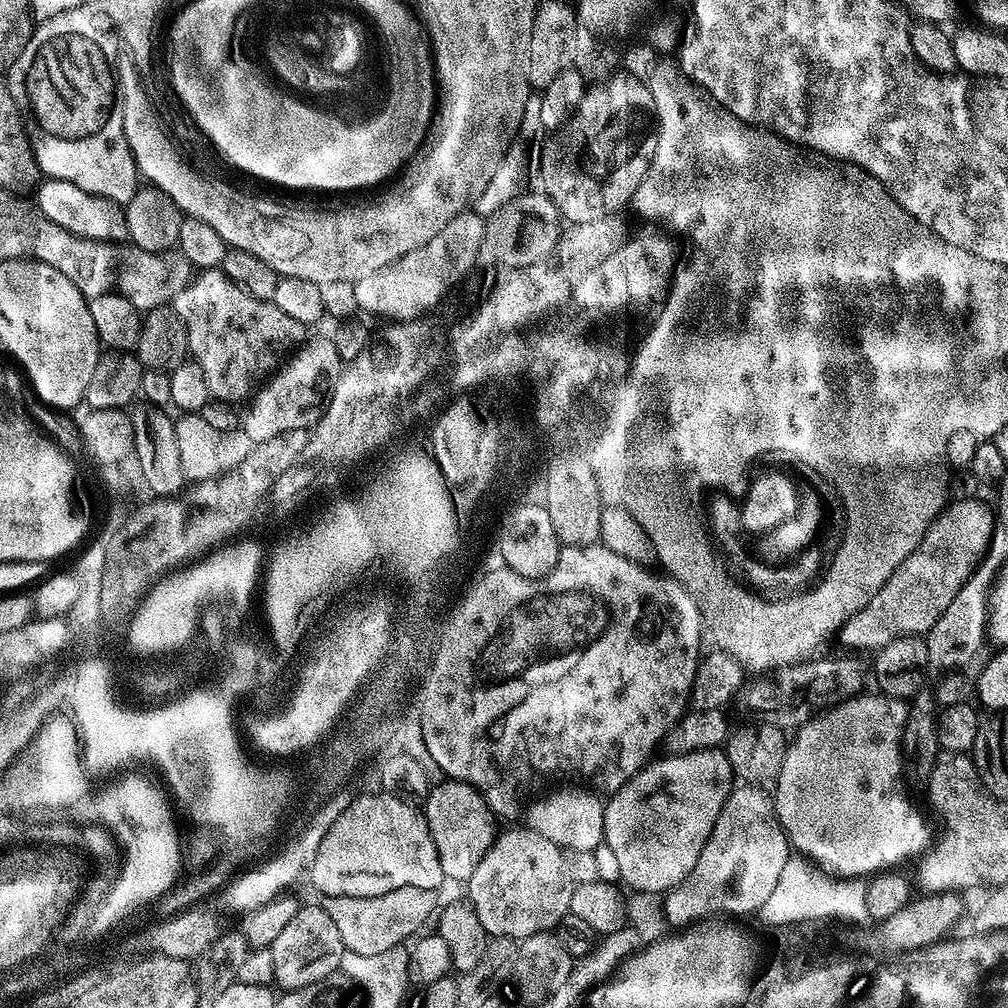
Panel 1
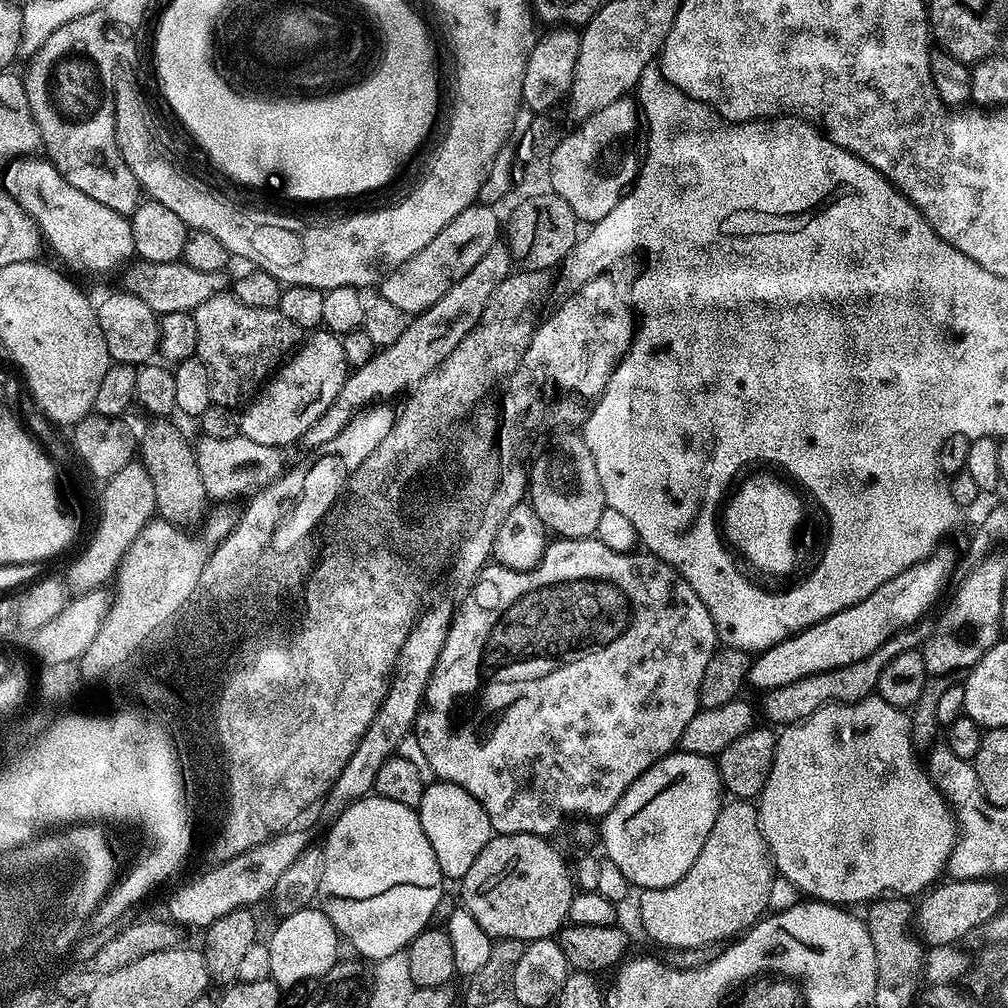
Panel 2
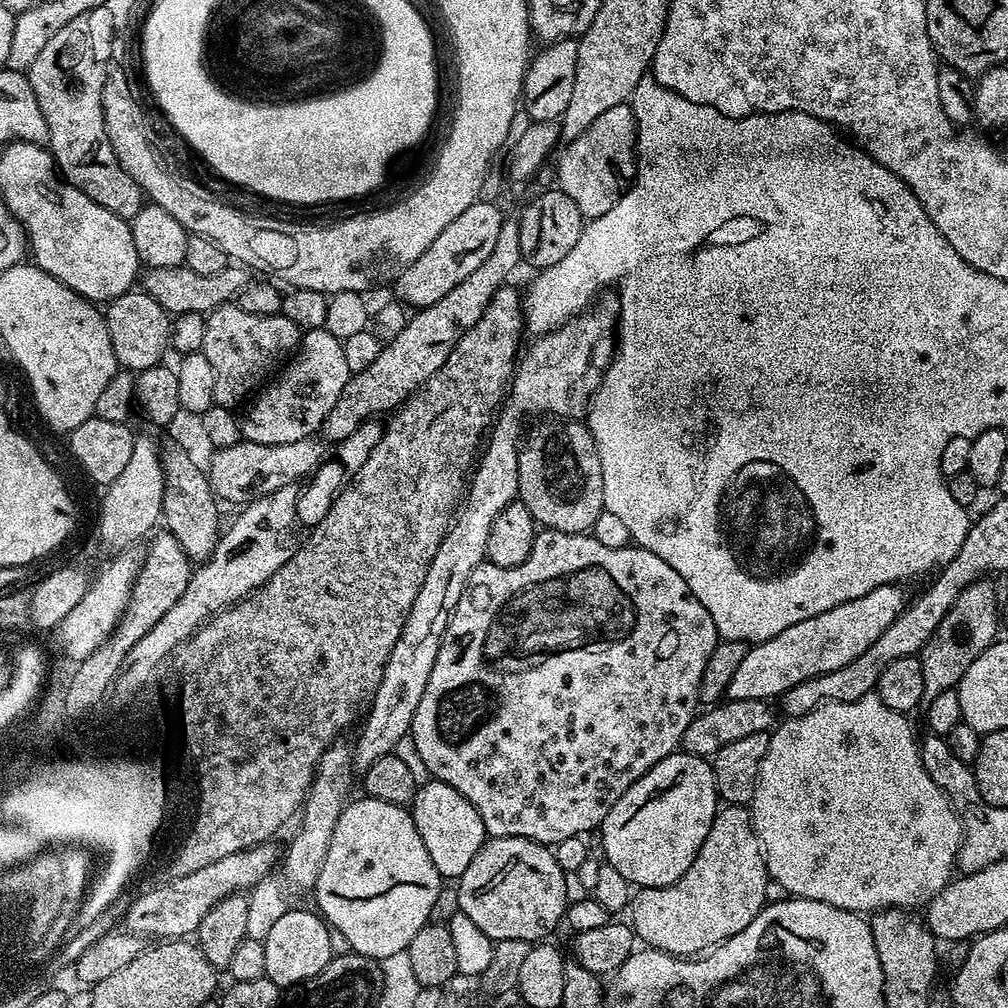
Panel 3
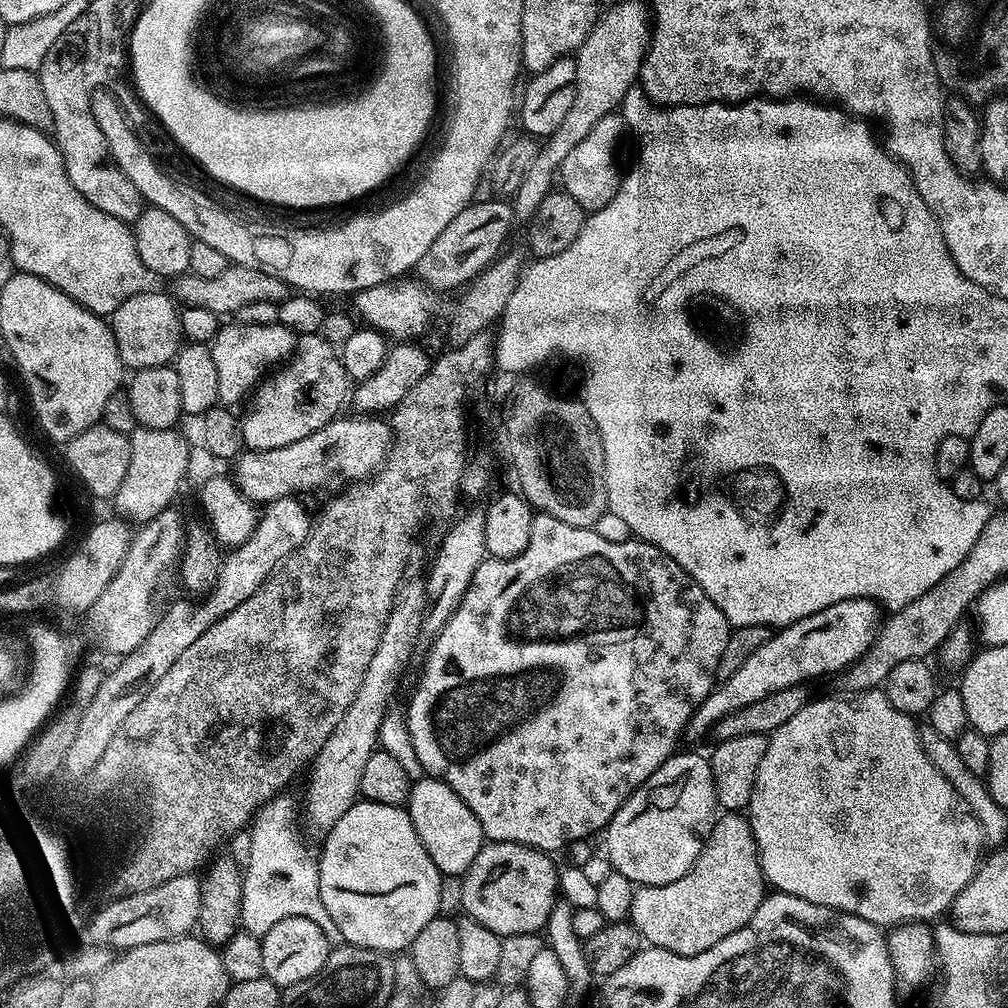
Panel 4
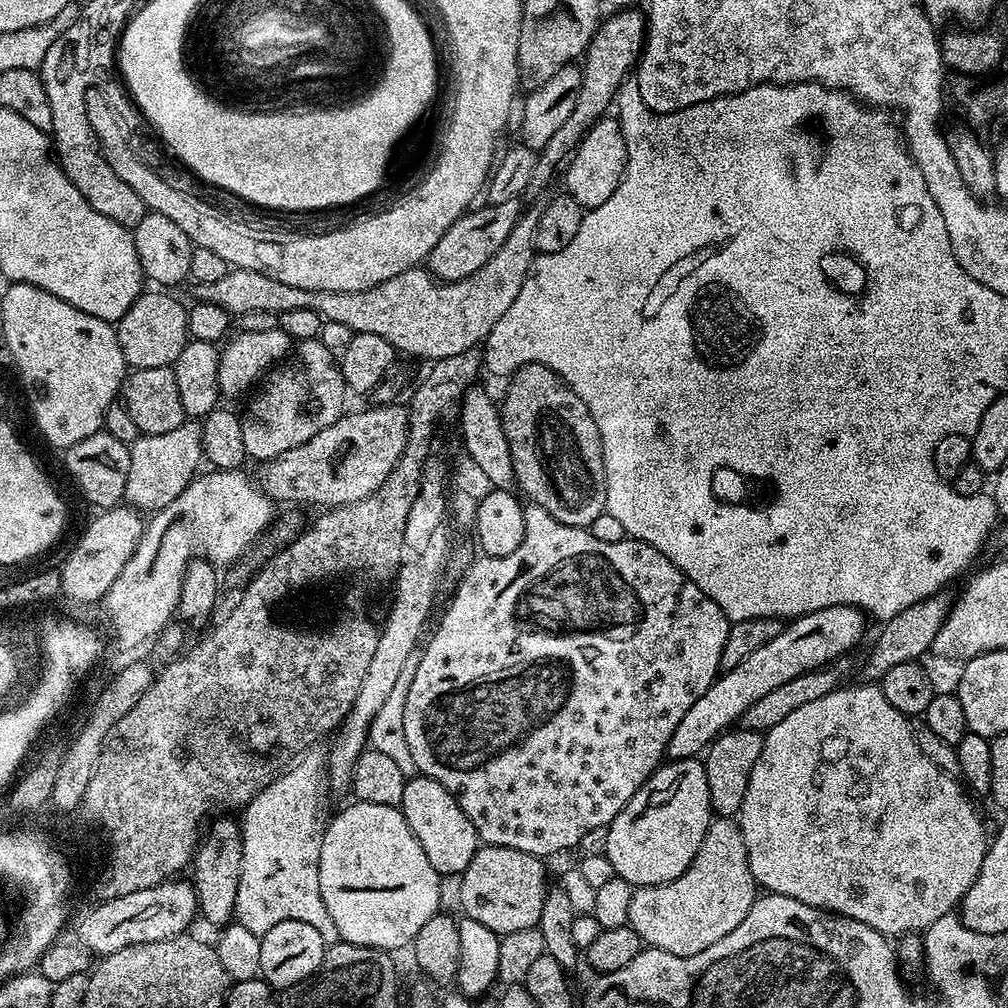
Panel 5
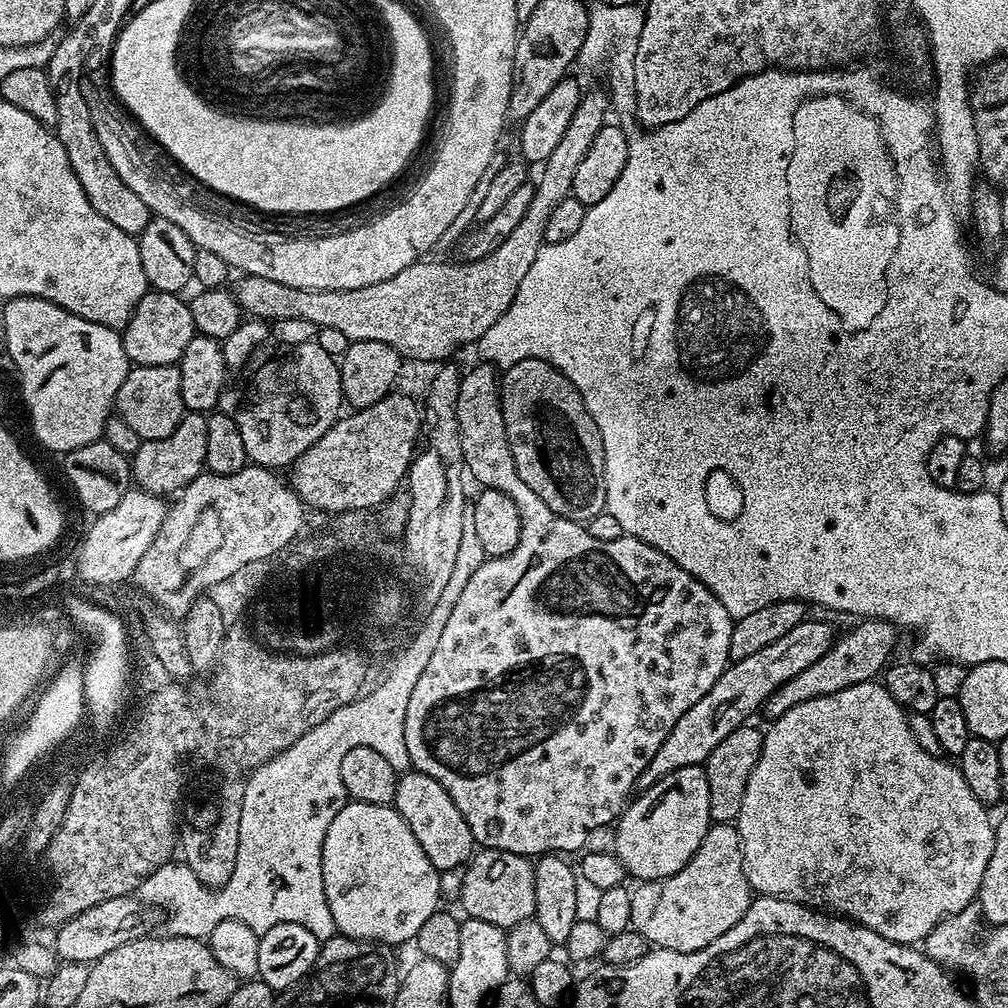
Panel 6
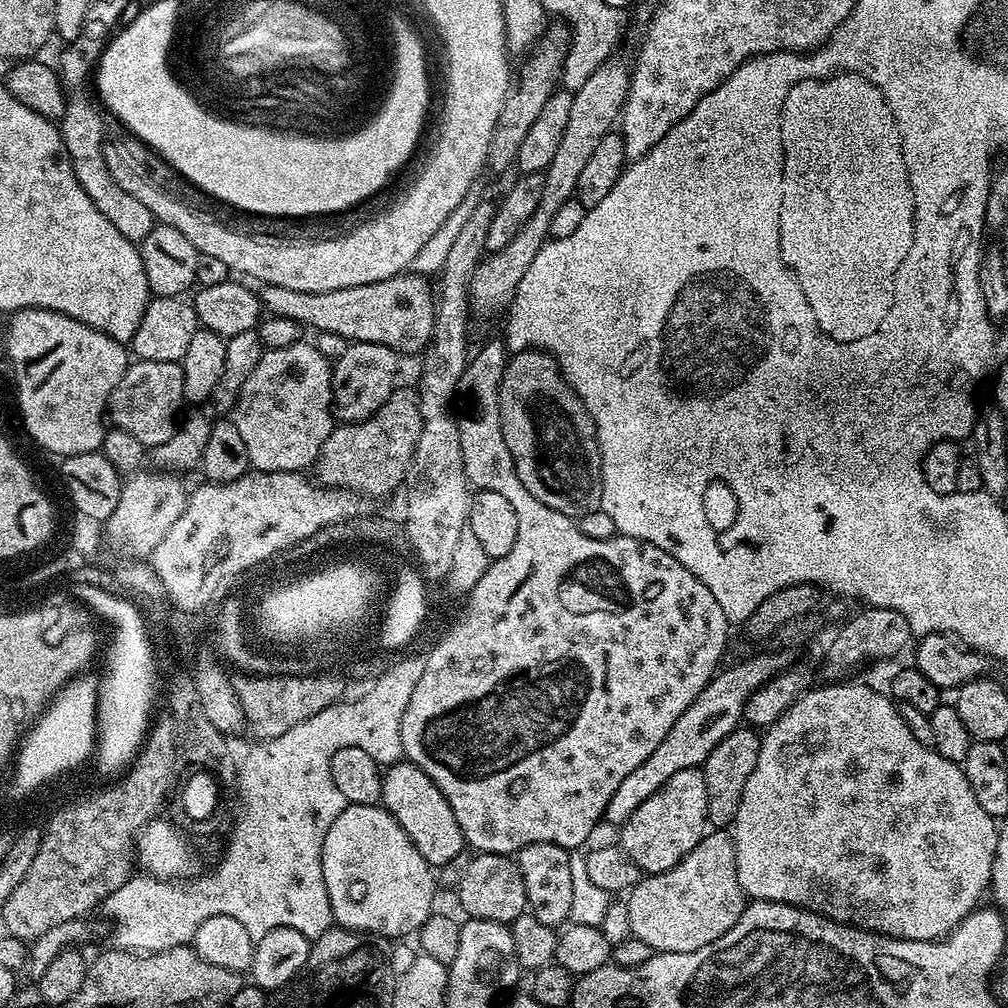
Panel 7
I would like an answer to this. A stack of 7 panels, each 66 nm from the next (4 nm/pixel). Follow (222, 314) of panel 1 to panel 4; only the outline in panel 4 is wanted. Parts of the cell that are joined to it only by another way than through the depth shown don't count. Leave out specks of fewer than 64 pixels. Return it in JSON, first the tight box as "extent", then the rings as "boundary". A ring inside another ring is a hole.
{"extent":[211,322,298,406],"boundary":[[[232,322],[232,324],[225,323],[220,329],[216,332],[216,337],[212,339],[211,342],[211,349],[212,353],[214,354],[214,366],[218,369],[218,401],[221,405],[224,406],[236,406],[236,403],[239,402],[240,399],[243,401],[245,397],[249,395],[275,369],[277,366],[283,365],[285,361],[291,357],[292,353],[296,350],[296,342],[298,336],[297,333],[291,332],[285,324],[282,323],[275,323],[275,324],[268,324],[268,325],[250,325],[250,324],[241,324],[239,322]]]}

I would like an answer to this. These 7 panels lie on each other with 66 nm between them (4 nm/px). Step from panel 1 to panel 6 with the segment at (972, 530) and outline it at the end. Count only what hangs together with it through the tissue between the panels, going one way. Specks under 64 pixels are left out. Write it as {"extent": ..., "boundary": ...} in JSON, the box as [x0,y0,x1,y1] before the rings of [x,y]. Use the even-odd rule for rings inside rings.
{"extent":[639,618,833,789],"boundary":[[[805,618],[770,646],[755,651],[741,661],[729,663],[718,682],[714,682],[714,686],[710,686],[710,690],[706,690],[706,694],[702,694],[702,698],[698,698],[698,702],[694,702],[694,706],[690,706],[690,710],[686,710],[686,714],[678,718],[678,723],[674,730],[670,730],[666,742],[662,742],[658,754],[650,758],[650,766],[642,770],[639,787],[645,789],[654,786],[654,782],[666,778],[666,774],[682,766],[703,765],[714,746],[718,746],[718,742],[722,742],[726,734],[751,721],[751,716],[763,709],[769,694],[778,690],[778,686],[790,682],[790,678],[802,674],[806,666],[814,666],[814,662],[818,662],[822,654],[830,651],[833,643],[832,628],[826,621]]]}

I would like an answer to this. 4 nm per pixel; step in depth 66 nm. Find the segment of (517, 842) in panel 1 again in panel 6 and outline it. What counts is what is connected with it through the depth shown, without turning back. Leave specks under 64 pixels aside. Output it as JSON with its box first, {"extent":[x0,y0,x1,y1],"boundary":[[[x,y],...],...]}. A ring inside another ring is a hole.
{"extent":[458,848,536,930],"boundary":[[[480,848],[464,868],[458,904],[464,907],[465,917],[505,930],[533,919],[536,914],[533,861],[506,850]]]}

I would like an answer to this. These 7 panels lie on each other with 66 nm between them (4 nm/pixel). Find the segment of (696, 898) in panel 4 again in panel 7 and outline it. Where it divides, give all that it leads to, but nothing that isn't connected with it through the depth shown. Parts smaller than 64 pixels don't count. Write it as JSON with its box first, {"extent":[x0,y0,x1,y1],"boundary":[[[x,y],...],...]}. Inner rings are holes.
{"extent":[626,830,746,952],"boundary":[[[712,830],[686,854],[675,866],[665,872],[654,872],[645,875],[627,893],[626,903],[630,910],[630,930],[646,946],[657,952],[693,952],[702,950],[702,946],[710,946],[722,934],[726,934],[738,922],[744,913],[746,897],[738,882],[736,869],[736,842],[727,831]]]}

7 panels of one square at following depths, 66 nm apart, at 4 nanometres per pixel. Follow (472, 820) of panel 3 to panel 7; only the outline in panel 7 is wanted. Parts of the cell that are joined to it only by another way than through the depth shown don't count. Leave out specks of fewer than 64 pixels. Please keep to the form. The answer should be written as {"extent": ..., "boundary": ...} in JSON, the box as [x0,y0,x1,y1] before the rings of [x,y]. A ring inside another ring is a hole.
{"extent":[383,762,465,864],"boundary":[[[401,762],[391,765],[383,777],[383,807],[395,818],[398,826],[402,826],[418,854],[422,854],[428,864],[445,864],[465,851],[464,835],[458,826],[458,818],[454,818],[454,810],[450,810],[450,802],[446,802],[439,786],[417,764]]]}

